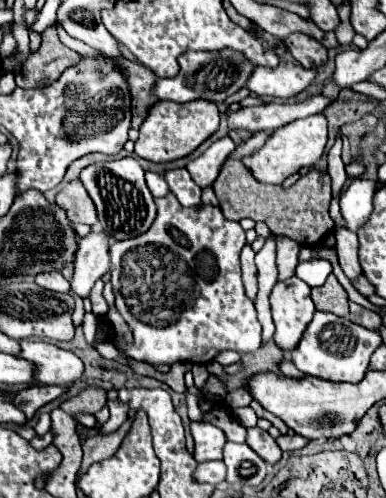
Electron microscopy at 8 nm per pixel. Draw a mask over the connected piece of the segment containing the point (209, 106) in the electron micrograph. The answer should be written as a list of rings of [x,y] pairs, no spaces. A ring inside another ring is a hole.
[[[194,99],[188,103],[174,101],[158,101],[150,107],[144,123],[140,125],[140,137],[136,141],[134,153],[154,163],[168,163],[192,153],[204,139],[208,139],[220,123],[218,103],[206,99]]]

